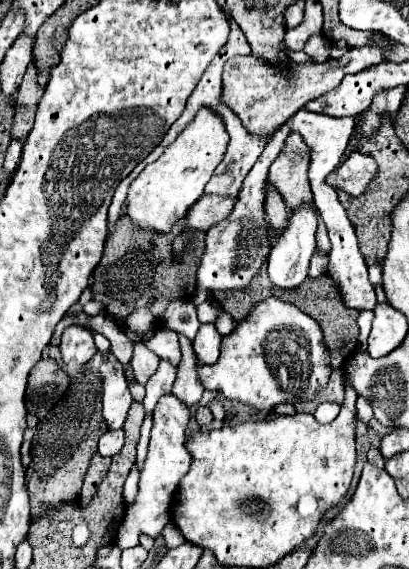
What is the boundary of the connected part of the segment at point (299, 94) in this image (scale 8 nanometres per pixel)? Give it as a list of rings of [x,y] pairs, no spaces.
[[[374,35],[366,47],[350,49],[340,59],[330,59],[322,65],[306,63],[292,67],[272,67],[264,61],[258,61],[254,55],[248,57],[232,57],[224,67],[224,97],[222,101],[234,109],[234,113],[242,119],[244,127],[256,135],[274,133],[286,119],[290,119],[298,109],[302,109],[308,101],[318,99],[326,91],[332,91],[340,85],[342,77],[348,73],[358,73],[370,65],[378,65],[384,61],[384,53],[392,47],[392,41],[386,35]]]

